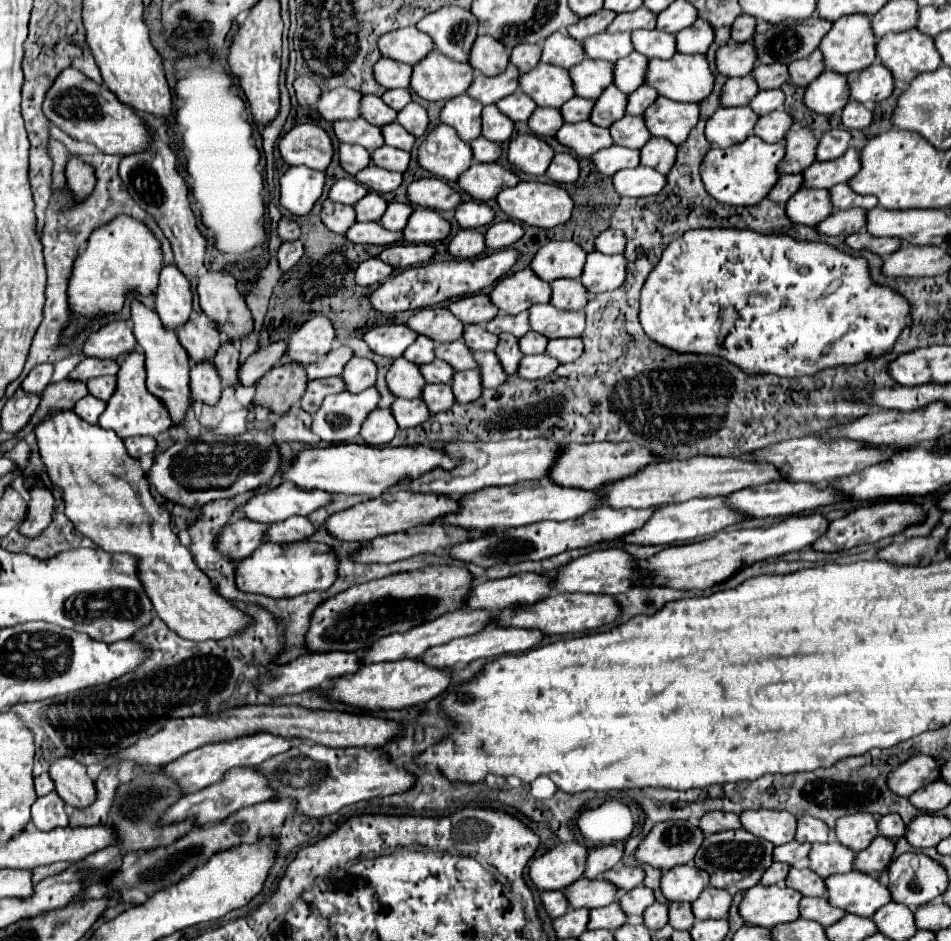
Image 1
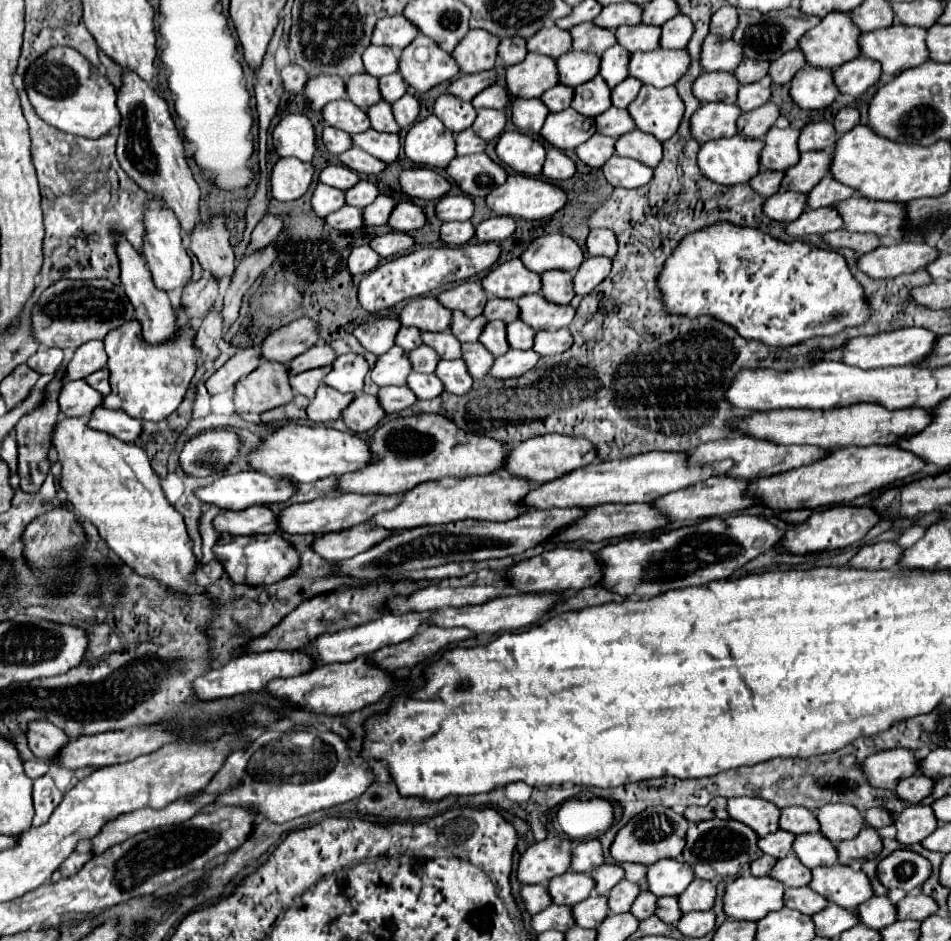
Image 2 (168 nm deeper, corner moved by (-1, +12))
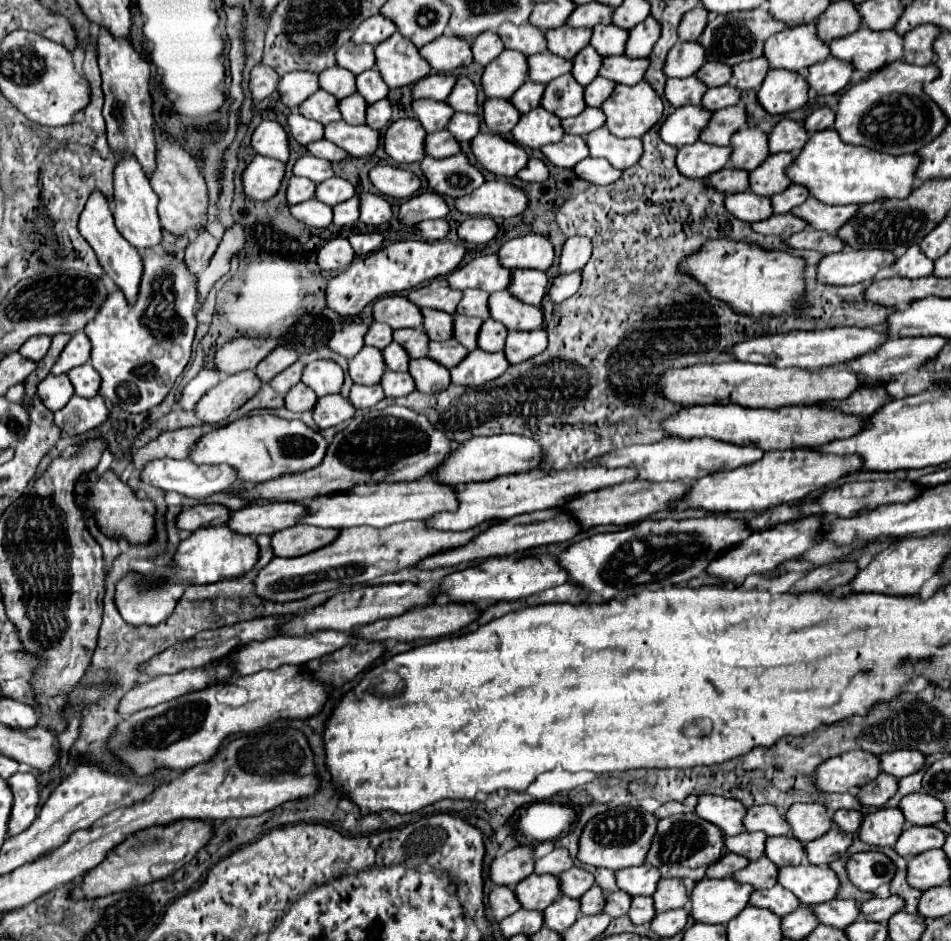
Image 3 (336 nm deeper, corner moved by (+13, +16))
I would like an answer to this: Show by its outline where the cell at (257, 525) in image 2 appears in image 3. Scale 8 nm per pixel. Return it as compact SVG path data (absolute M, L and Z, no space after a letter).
M194 504L188 510L180 512L178 528L182 532L194 532L204 526L222 526L230 520L230 510L222 504Z

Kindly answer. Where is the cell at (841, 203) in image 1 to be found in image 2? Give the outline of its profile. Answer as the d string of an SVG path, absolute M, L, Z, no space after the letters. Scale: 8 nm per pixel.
M824 176L810 192L806 198L806 208L808 210L816 210L816 208L824 208L834 204L836 200L844 200L848 196L852 196L856 192L852 192L852 188L844 188L844 184L836 184L836 180L832 180L832 176Z

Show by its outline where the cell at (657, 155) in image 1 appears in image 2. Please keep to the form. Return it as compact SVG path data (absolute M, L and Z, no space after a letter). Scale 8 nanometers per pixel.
M632 130L616 138L616 156L634 158L654 168L662 156L662 142L652 140L652 136L644 136L640 130Z

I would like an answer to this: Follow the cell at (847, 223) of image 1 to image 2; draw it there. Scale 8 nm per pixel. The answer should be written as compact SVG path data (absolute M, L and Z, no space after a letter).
M820 208L820 210L812 210L812 212L802 212L800 218L786 224L784 228L786 228L786 234L790 234L790 236L824 234L824 232L840 230L842 220L840 220L840 216L836 216L836 212L832 212L832 208Z

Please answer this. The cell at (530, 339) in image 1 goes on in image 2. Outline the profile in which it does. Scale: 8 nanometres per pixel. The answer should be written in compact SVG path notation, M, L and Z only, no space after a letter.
M514 320L512 324L506 326L506 340L508 340L510 348L530 350L532 348L532 340L534 340L534 332L522 320Z

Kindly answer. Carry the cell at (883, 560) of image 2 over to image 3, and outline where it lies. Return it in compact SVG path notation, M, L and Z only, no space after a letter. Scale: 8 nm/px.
M834 562L828 566L820 566L810 570L804 578L800 578L794 586L792 592L806 592L806 590L826 590L832 592L834 588L842 588L854 580L858 574L858 564L856 562Z

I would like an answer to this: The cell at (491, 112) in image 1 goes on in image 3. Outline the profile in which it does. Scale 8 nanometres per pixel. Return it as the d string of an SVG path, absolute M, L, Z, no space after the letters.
M456 112L456 114L450 118L450 122L448 122L446 128L448 128L448 130L452 132L452 136L454 136L456 140L460 140L460 142L472 140L472 138L478 134L478 130L480 130L480 118L478 118L476 114Z

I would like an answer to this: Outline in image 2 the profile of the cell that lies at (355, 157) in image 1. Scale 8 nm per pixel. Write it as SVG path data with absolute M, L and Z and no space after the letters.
M324 126L322 130L322 142L326 146L326 150L330 154L340 154L344 150L348 150L352 146L352 140L350 140L350 134L338 130L338 128L332 128L332 126Z

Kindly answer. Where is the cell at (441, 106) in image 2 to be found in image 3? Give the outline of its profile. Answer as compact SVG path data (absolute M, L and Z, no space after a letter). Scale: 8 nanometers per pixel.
M414 100L412 102L412 110L414 110L416 118L422 122L426 132L444 130L448 120L454 114L450 104L438 102L438 100Z

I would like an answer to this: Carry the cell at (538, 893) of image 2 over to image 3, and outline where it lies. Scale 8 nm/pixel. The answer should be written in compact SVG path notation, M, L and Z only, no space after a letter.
M494 886L488 900L490 900L490 908L496 920L502 920L522 908L518 904L518 898L514 896L514 890L508 886Z

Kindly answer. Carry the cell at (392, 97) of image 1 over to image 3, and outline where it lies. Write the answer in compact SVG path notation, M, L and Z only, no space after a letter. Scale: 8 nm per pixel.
M376 68L358 74L356 76L356 86L358 86L358 92L364 96L364 100L368 104L374 104L374 102L388 96L388 86L386 86L386 82L382 80L382 76Z

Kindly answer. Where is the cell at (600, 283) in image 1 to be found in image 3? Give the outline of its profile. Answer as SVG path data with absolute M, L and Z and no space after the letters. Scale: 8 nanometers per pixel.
M570 272L570 274L566 274L566 276L558 274L558 276L552 280L548 294L550 294L550 298L552 298L556 304L560 304L560 302L564 302L566 298L570 298L570 296L574 296L574 294L578 292L580 282L582 282L582 272Z

